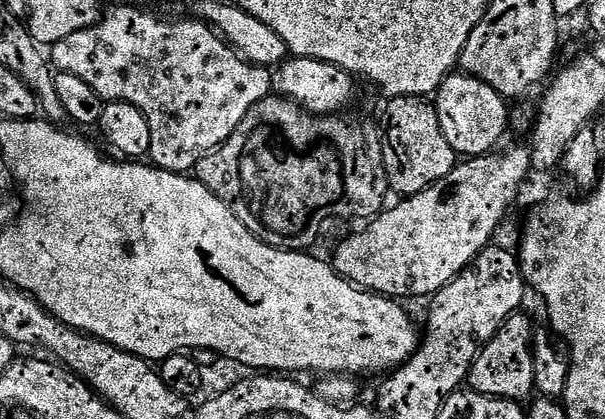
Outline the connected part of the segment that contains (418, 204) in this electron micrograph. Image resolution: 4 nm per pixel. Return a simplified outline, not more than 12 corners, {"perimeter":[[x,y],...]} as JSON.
{"perimeter":[[529,148],[463,160],[344,238],[338,276],[433,298],[495,240]]}

